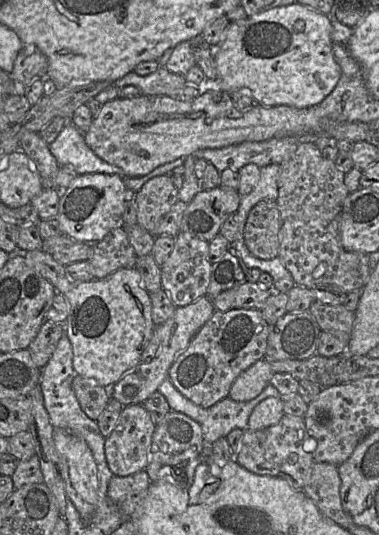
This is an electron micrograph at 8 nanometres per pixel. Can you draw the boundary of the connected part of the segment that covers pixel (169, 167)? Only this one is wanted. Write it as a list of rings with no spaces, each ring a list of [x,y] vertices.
[[[70,120],[67,121],[56,139],[49,144],[49,150],[60,166],[70,165],[78,175],[88,173],[117,174],[128,190],[137,192],[151,178],[169,174],[174,168],[183,165],[184,158],[163,164],[147,175],[131,177],[115,166],[99,158],[84,140],[84,133]]]

